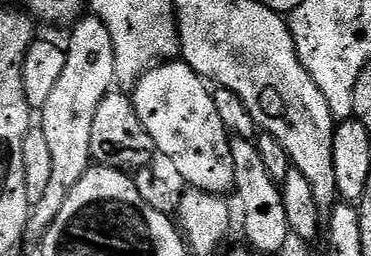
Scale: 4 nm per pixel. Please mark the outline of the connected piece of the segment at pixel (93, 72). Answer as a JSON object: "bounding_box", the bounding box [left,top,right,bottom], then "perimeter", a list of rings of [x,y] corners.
{"bounding_box":[28,16,115,240],"perimeter":[[[85,16],[79,17],[73,23],[74,31],[70,34],[70,43],[65,43],[64,49],[66,52],[66,59],[64,60],[64,73],[60,75],[60,81],[57,82],[56,88],[52,88],[52,96],[48,96],[48,104],[44,104],[40,111],[40,128],[44,132],[44,137],[48,139],[48,149],[52,152],[52,180],[48,180],[48,188],[44,188],[44,196],[40,196],[40,200],[33,203],[30,211],[30,225],[28,227],[29,237],[34,237],[34,240],[41,239],[42,235],[46,233],[46,229],[52,224],[52,220],[60,212],[60,208],[64,206],[64,200],[68,196],[68,192],[80,180],[80,176],[84,176],[84,172],[90,169],[92,159],[90,156],[90,145],[92,144],[92,119],[96,116],[96,108],[100,108],[100,100],[106,94],[111,93],[112,87],[115,85],[114,81],[114,49],[112,48],[112,36],[108,36],[108,28],[104,28],[104,24],[96,17]]]}

